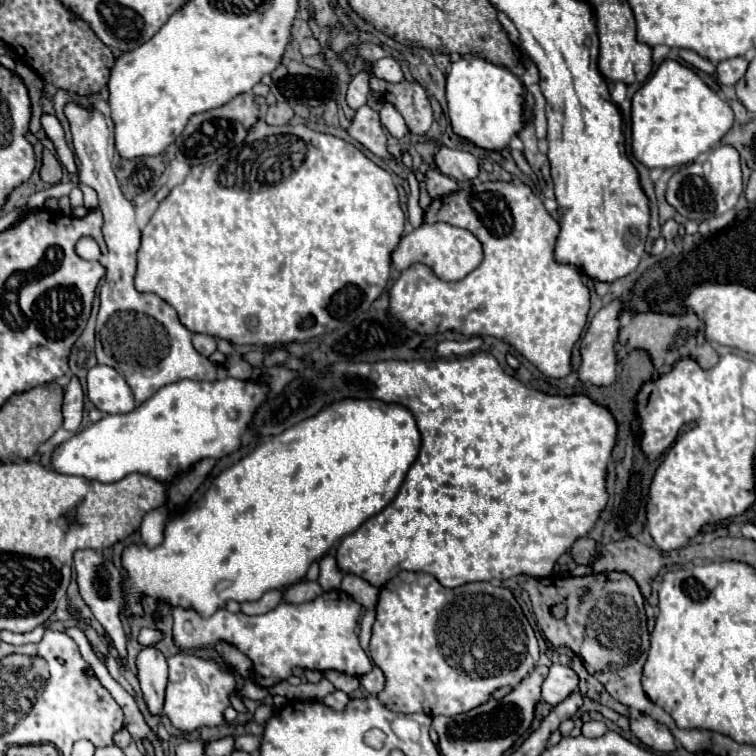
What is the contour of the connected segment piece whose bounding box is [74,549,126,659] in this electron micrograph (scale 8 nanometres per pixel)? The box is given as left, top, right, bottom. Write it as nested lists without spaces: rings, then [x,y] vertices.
[[[92,549],[76,551],[74,553],[74,567],[76,567],[76,573],[78,573],[78,587],[80,587],[82,599],[88,603],[88,607],[92,609],[98,623],[110,635],[110,639],[112,639],[114,647],[118,649],[120,657],[126,659],[126,635],[124,635],[122,621],[120,621],[120,607],[122,607],[122,593],[120,593],[122,577],[120,577],[120,571],[114,567],[112,561],[104,559],[100,553],[96,553]]]

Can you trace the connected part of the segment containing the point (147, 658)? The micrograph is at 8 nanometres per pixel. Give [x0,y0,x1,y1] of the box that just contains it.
[138,647,168,715]

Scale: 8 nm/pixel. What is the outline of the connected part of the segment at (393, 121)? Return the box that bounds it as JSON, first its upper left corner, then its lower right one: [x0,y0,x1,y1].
[380,103,408,139]

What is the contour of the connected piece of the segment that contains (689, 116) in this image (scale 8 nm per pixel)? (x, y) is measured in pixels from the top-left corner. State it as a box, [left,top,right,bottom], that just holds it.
[632,59,734,169]

